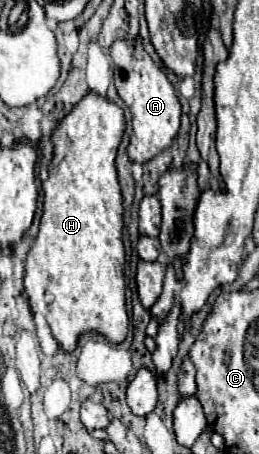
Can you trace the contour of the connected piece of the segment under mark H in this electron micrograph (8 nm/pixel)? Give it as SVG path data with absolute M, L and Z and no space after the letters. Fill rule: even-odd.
M86 94L78 104L76 108L62 118L62 122L58 124L52 140L54 140L54 158L52 158L52 164L48 168L48 178L44 180L42 184L42 190L44 190L44 214L40 218L40 230L38 230L38 236L34 238L34 244L26 256L26 262L24 262L24 296L28 298L28 304L30 304L30 310L34 314L42 314L52 330L52 336L56 338L58 346L64 350L64 352L72 352L78 344L78 338L82 334L88 334L88 332L94 332L94 334L100 334L104 338L108 338L110 342L114 344L120 344L126 340L128 336L128 314L126 314L126 300L125 300L125 281L124 281L124 244L122 244L122 192L120 192L120 184L118 184L118 174L116 174L116 166L114 166L114 158L116 158L116 150L120 146L120 140L122 140L122 134L124 134L124 114L122 114L122 108L118 108L116 104L108 102L106 98L100 98L100 96L94 96L94 94Z

